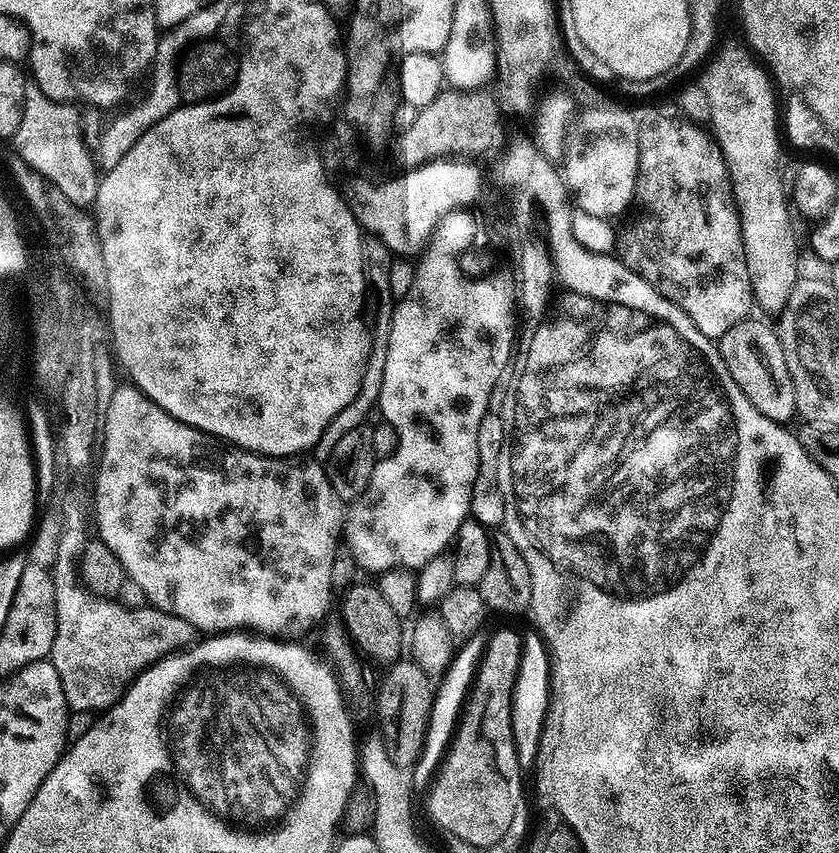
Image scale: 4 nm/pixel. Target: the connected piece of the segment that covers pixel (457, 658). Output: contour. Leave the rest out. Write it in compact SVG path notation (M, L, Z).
M480 629L472 636L467 637L463 641L464 646L461 649L459 647L453 655L451 666L447 668L444 675L439 679L434 706L431 707L423 754L410 772L413 789L420 790L420 788L427 789L429 787L434 773L451 745L452 737L455 735L456 726L459 723L463 706L467 701L472 681L475 680L476 670L479 667L480 658L483 656L484 645L487 644L488 637L489 633L485 629Z

